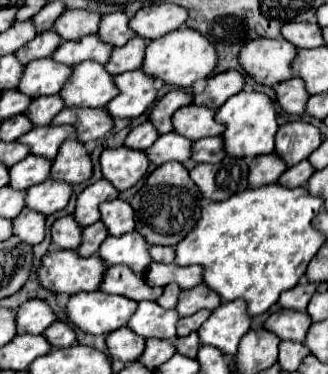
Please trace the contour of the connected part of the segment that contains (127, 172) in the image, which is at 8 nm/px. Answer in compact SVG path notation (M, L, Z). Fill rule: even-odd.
M127 146L105 148L101 154L103 176L117 188L127 190L135 186L149 172L149 158L143 150L133 150Z

